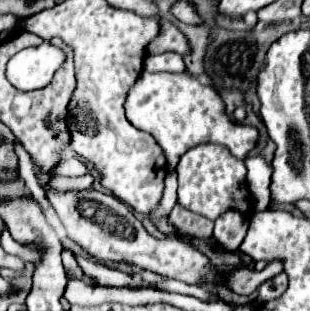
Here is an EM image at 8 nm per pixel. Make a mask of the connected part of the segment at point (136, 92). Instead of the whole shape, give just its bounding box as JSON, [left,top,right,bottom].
[125,71,257,169]

